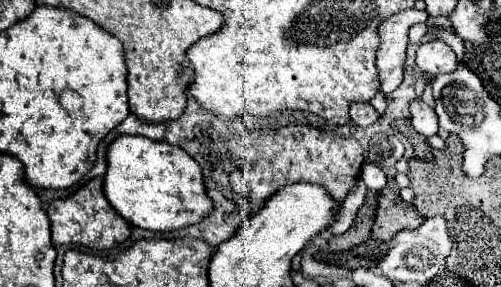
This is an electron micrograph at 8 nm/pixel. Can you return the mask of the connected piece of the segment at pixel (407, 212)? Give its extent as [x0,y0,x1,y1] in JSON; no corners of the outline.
[372,177,424,241]

